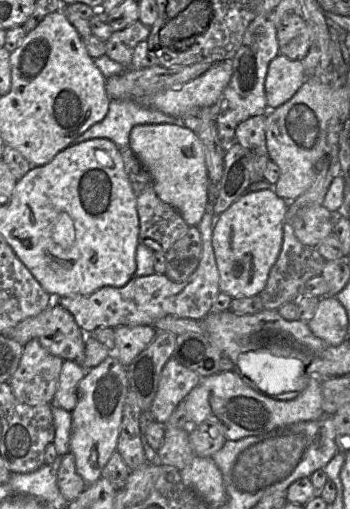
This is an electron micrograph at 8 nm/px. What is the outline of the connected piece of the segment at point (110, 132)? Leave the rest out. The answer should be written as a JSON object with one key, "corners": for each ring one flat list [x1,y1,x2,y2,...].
{"corners":[[111,100,106,117,90,127,74,143,106,138,113,141,118,148,130,147,130,132,134,126,162,123,183,125,180,118,142,106,134,100]]}

